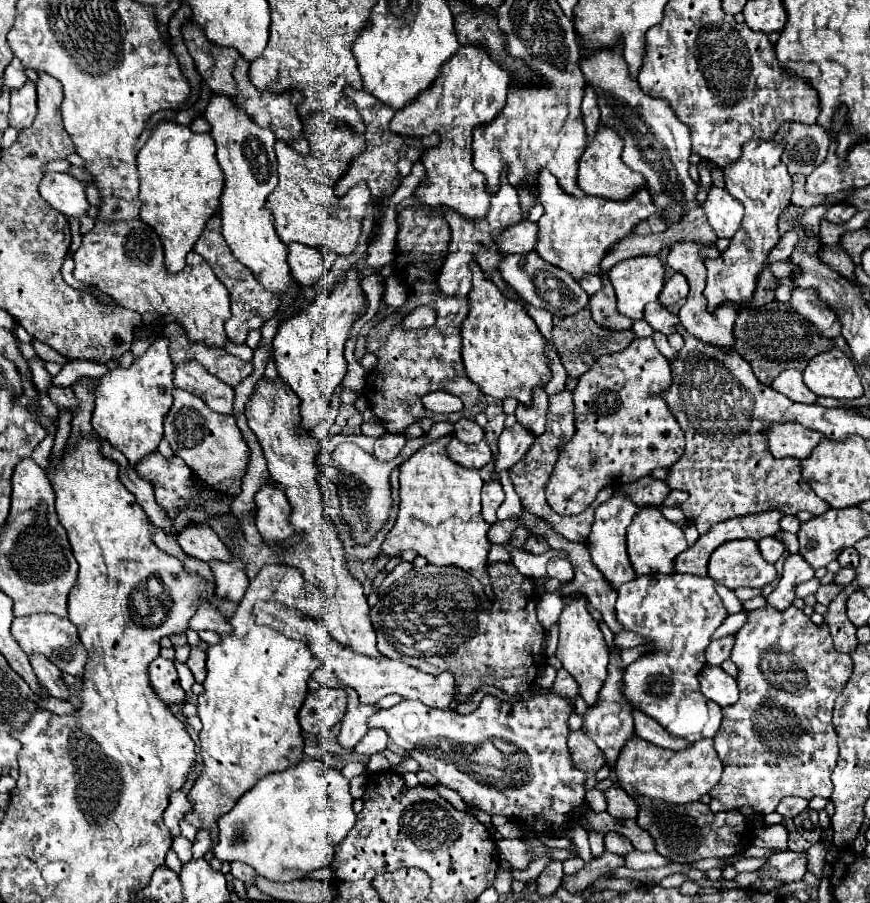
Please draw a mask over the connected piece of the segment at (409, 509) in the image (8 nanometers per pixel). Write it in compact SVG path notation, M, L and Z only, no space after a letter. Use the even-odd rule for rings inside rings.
M445 436L423 446L399 466L399 516L381 550L389 556L397 556L403 550L415 550L429 564L457 566L481 580L487 576L487 554L491 548L487 538L491 526L481 516L483 480L477 470L467 470L449 460L445 450L449 440L451 436Z

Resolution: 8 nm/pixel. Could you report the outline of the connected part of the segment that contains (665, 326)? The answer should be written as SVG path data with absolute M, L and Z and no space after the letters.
M651 302L647 304L645 308L645 316L643 320L653 328L653 330L659 330L663 334L673 334L675 332L675 326L681 322L677 314L671 314L667 308L663 308L659 302Z

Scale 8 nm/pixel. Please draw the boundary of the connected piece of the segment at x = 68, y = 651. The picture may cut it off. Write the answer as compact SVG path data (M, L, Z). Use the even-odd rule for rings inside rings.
M35 614L27 618L15 618L13 620L13 636L19 642L19 646L31 654L43 654L49 662L53 662L61 672L81 676L85 662L87 662L87 650L83 648L79 640L79 632L75 624L71 624L67 618L55 618L51 614Z

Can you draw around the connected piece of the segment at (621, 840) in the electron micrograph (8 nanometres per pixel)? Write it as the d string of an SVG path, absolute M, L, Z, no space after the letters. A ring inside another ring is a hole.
M609 832L609 834L605 834L605 850L607 852L613 852L613 854L625 856L625 854L633 852L635 848L633 848L633 844L625 836L619 836L615 832Z

